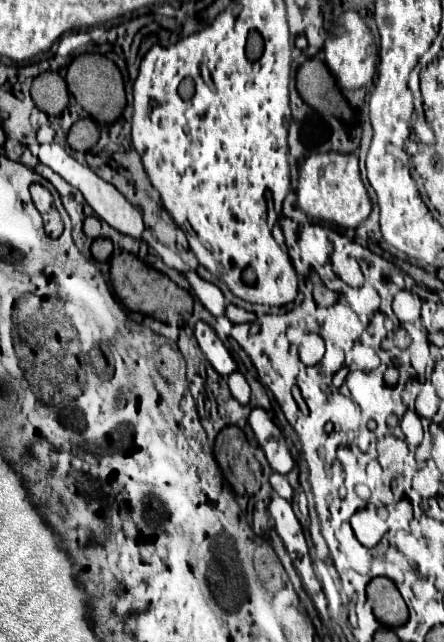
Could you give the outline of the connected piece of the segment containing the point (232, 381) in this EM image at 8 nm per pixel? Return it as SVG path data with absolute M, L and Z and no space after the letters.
M238 371L232 373L232 377L228 377L228 385L230 385L234 399L238 399L242 405L246 405L250 401L250 385L242 373L238 373Z

